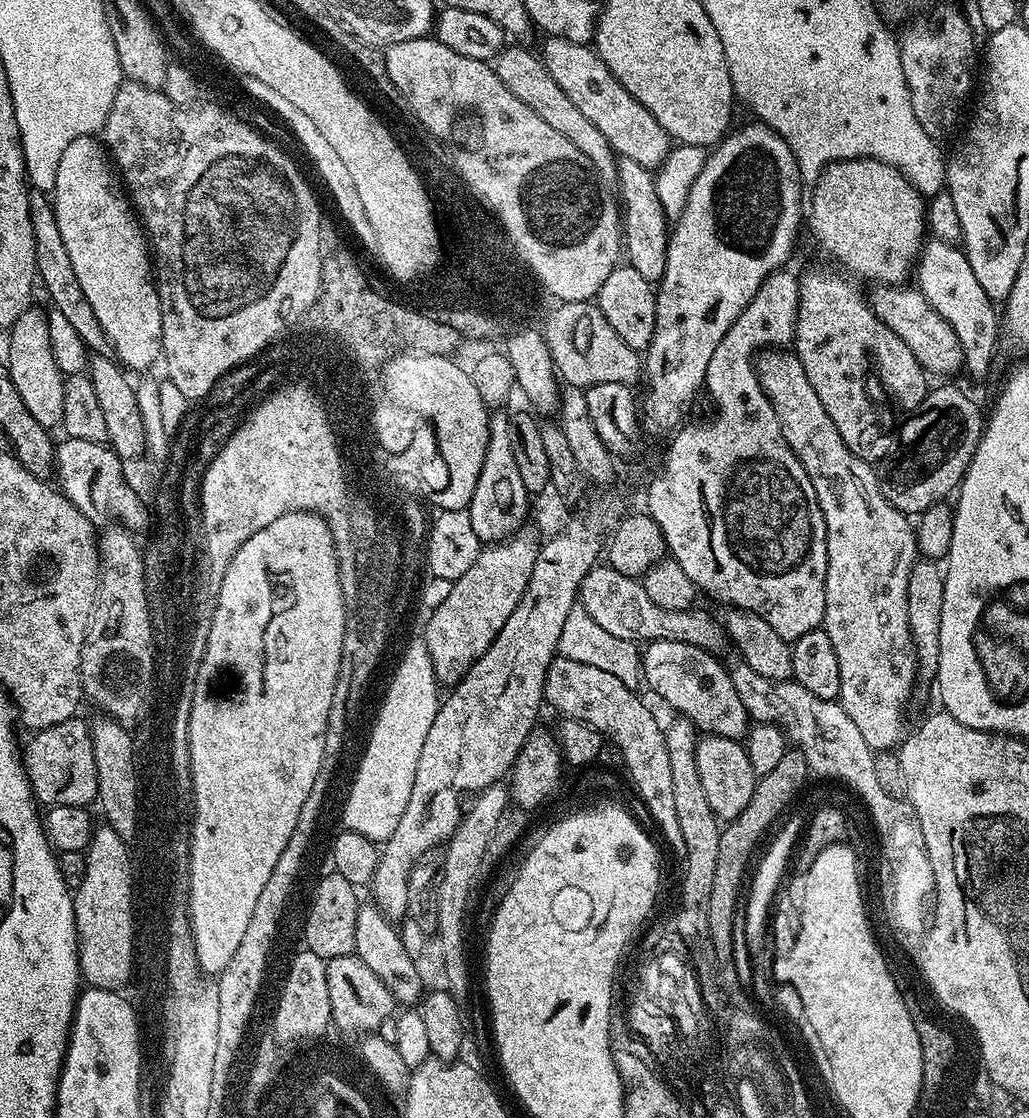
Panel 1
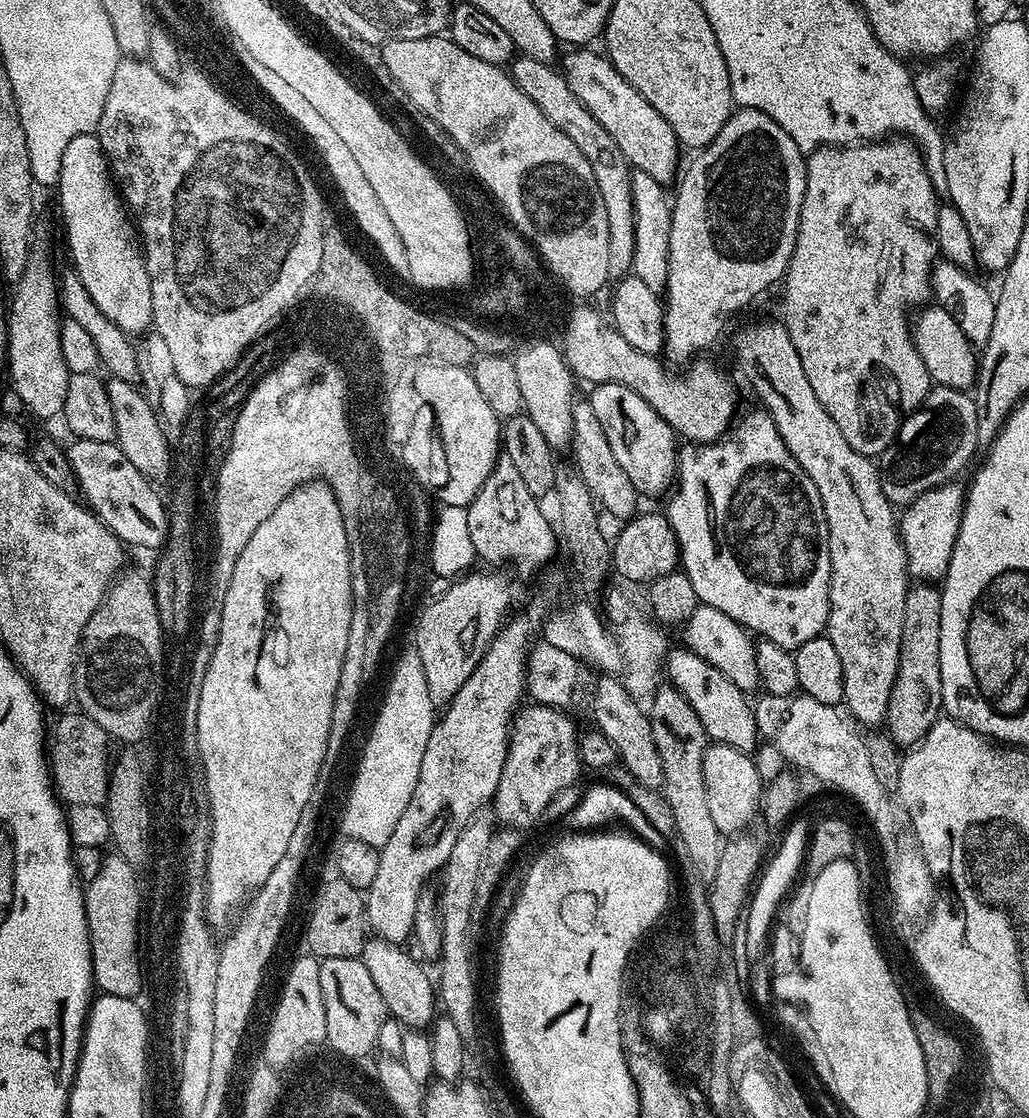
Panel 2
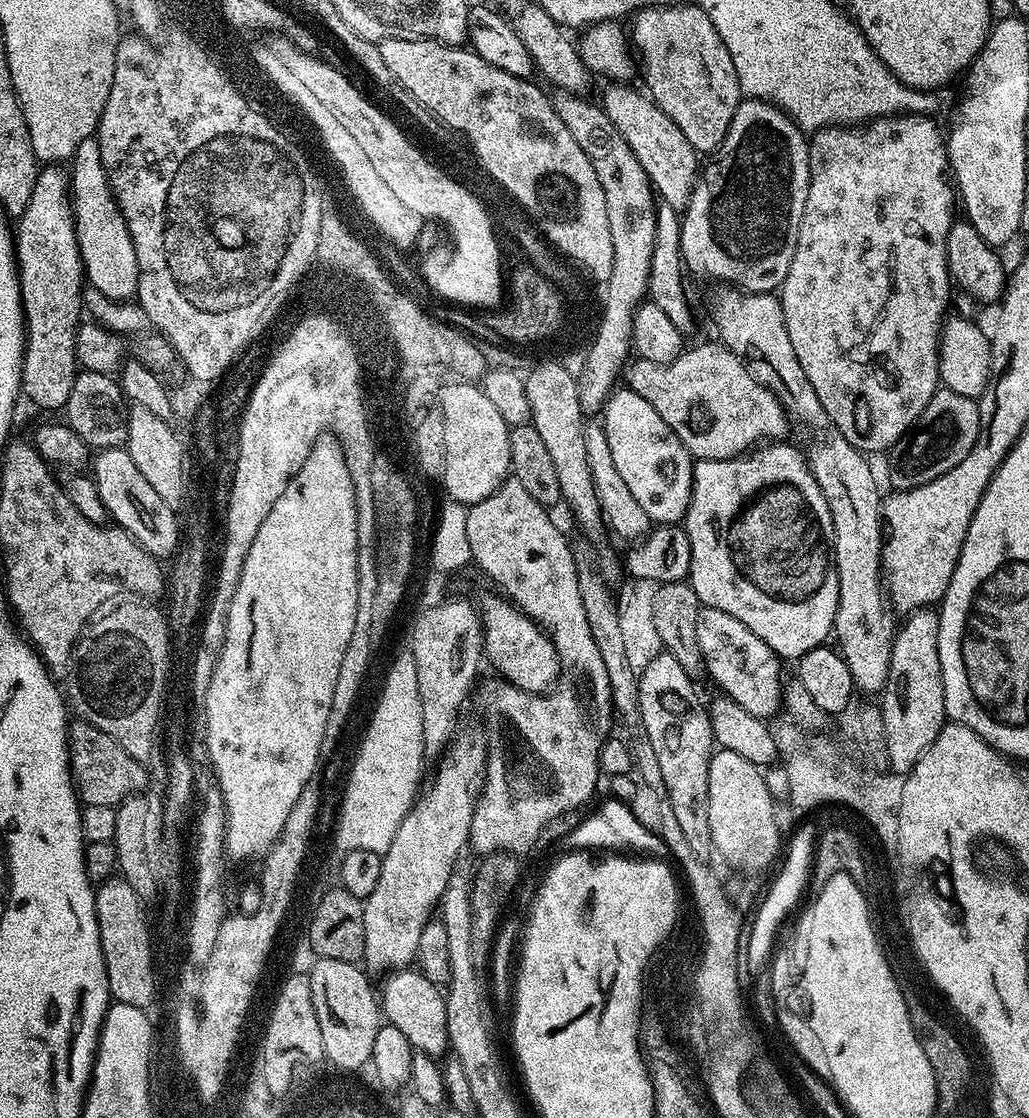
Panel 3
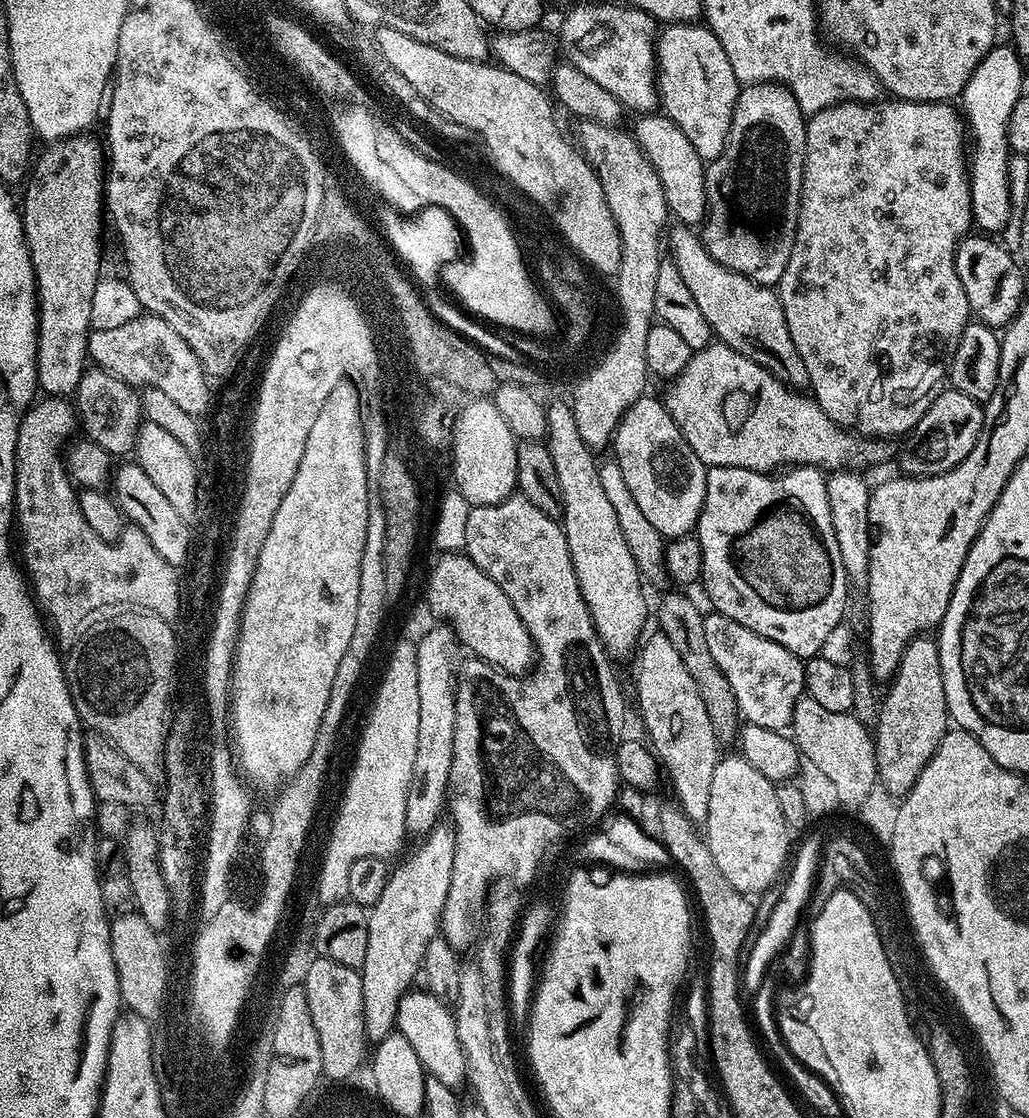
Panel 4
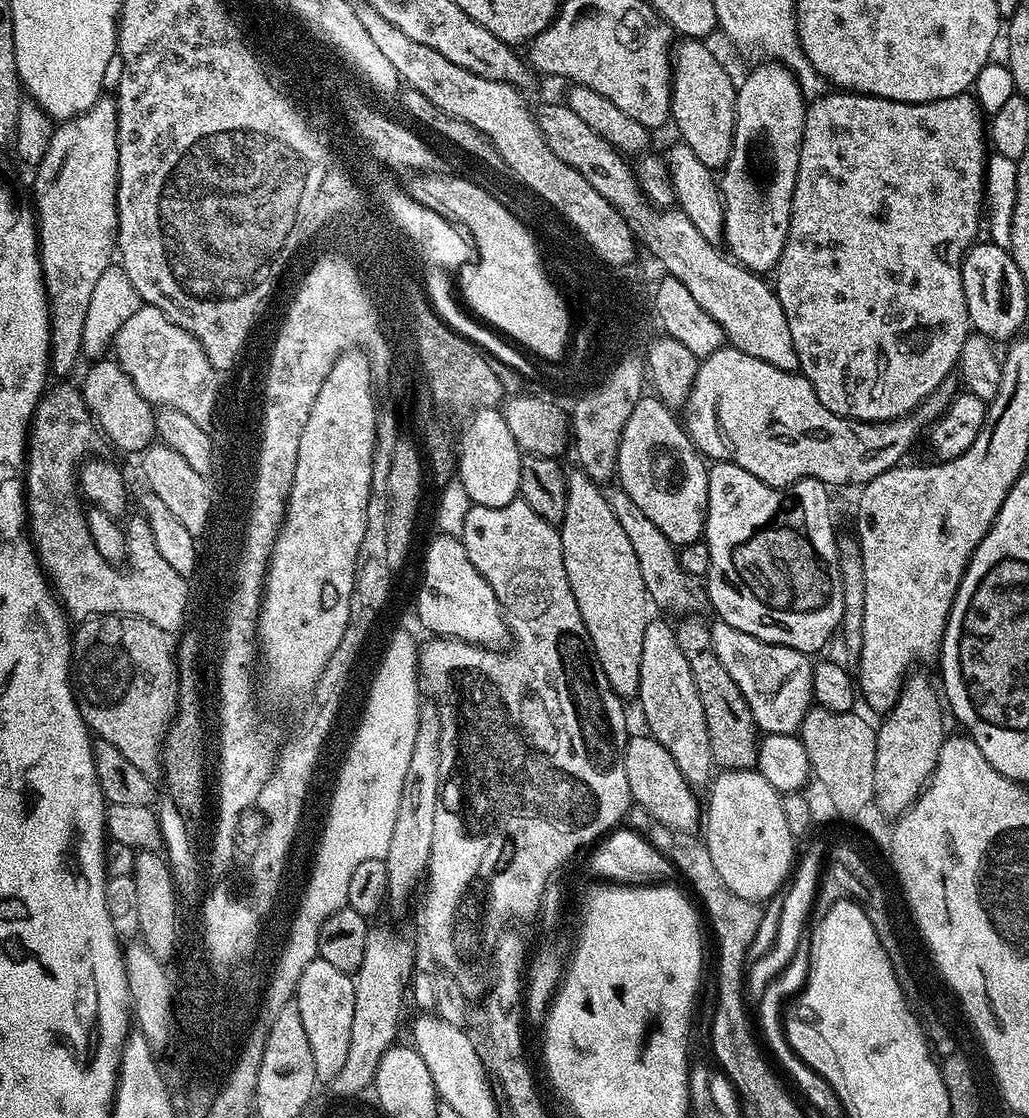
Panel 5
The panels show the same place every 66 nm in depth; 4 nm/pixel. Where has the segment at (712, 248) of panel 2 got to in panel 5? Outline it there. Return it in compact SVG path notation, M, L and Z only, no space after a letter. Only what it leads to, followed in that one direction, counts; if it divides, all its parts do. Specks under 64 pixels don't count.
M760 62L755 67L736 89L734 138L730 158L718 176L718 189L724 204L722 244L727 255L749 272L768 274L780 261L788 237L806 97L784 64Z

